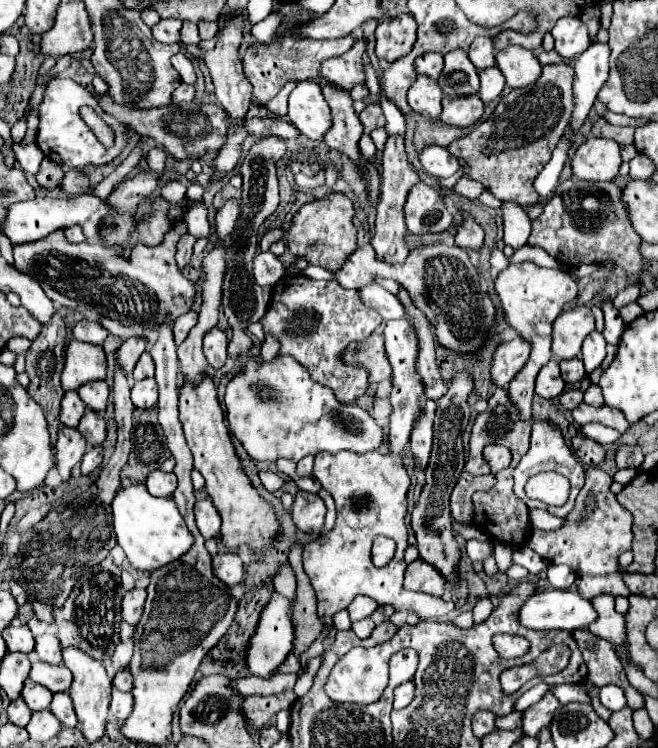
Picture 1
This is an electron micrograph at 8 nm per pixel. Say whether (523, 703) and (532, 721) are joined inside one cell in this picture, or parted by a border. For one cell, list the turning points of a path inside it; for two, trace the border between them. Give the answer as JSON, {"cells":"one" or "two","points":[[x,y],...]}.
{"cells":"two","points":[[523,711],[533,706],[533,704],[539,702],[539,700],[541,700],[541,698],[543,698],[545,694],[551,693]]}

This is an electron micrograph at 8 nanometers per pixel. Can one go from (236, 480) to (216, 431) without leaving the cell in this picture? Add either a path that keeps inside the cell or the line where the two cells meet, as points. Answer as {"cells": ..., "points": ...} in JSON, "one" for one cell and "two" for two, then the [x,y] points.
{"cells":"one","points":[[214,456]]}

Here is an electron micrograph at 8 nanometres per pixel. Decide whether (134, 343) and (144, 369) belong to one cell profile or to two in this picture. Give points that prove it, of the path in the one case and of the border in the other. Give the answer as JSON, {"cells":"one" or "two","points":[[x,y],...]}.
{"cells":"two","points":[[131,377],[133,370],[135,369],[135,366],[137,365],[139,358],[141,357],[141,354],[143,354],[143,352],[148,351]]}

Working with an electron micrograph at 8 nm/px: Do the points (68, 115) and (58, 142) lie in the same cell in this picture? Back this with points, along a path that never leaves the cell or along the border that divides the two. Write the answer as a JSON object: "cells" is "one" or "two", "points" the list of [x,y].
{"cells":"one","points":[[59,131]]}

